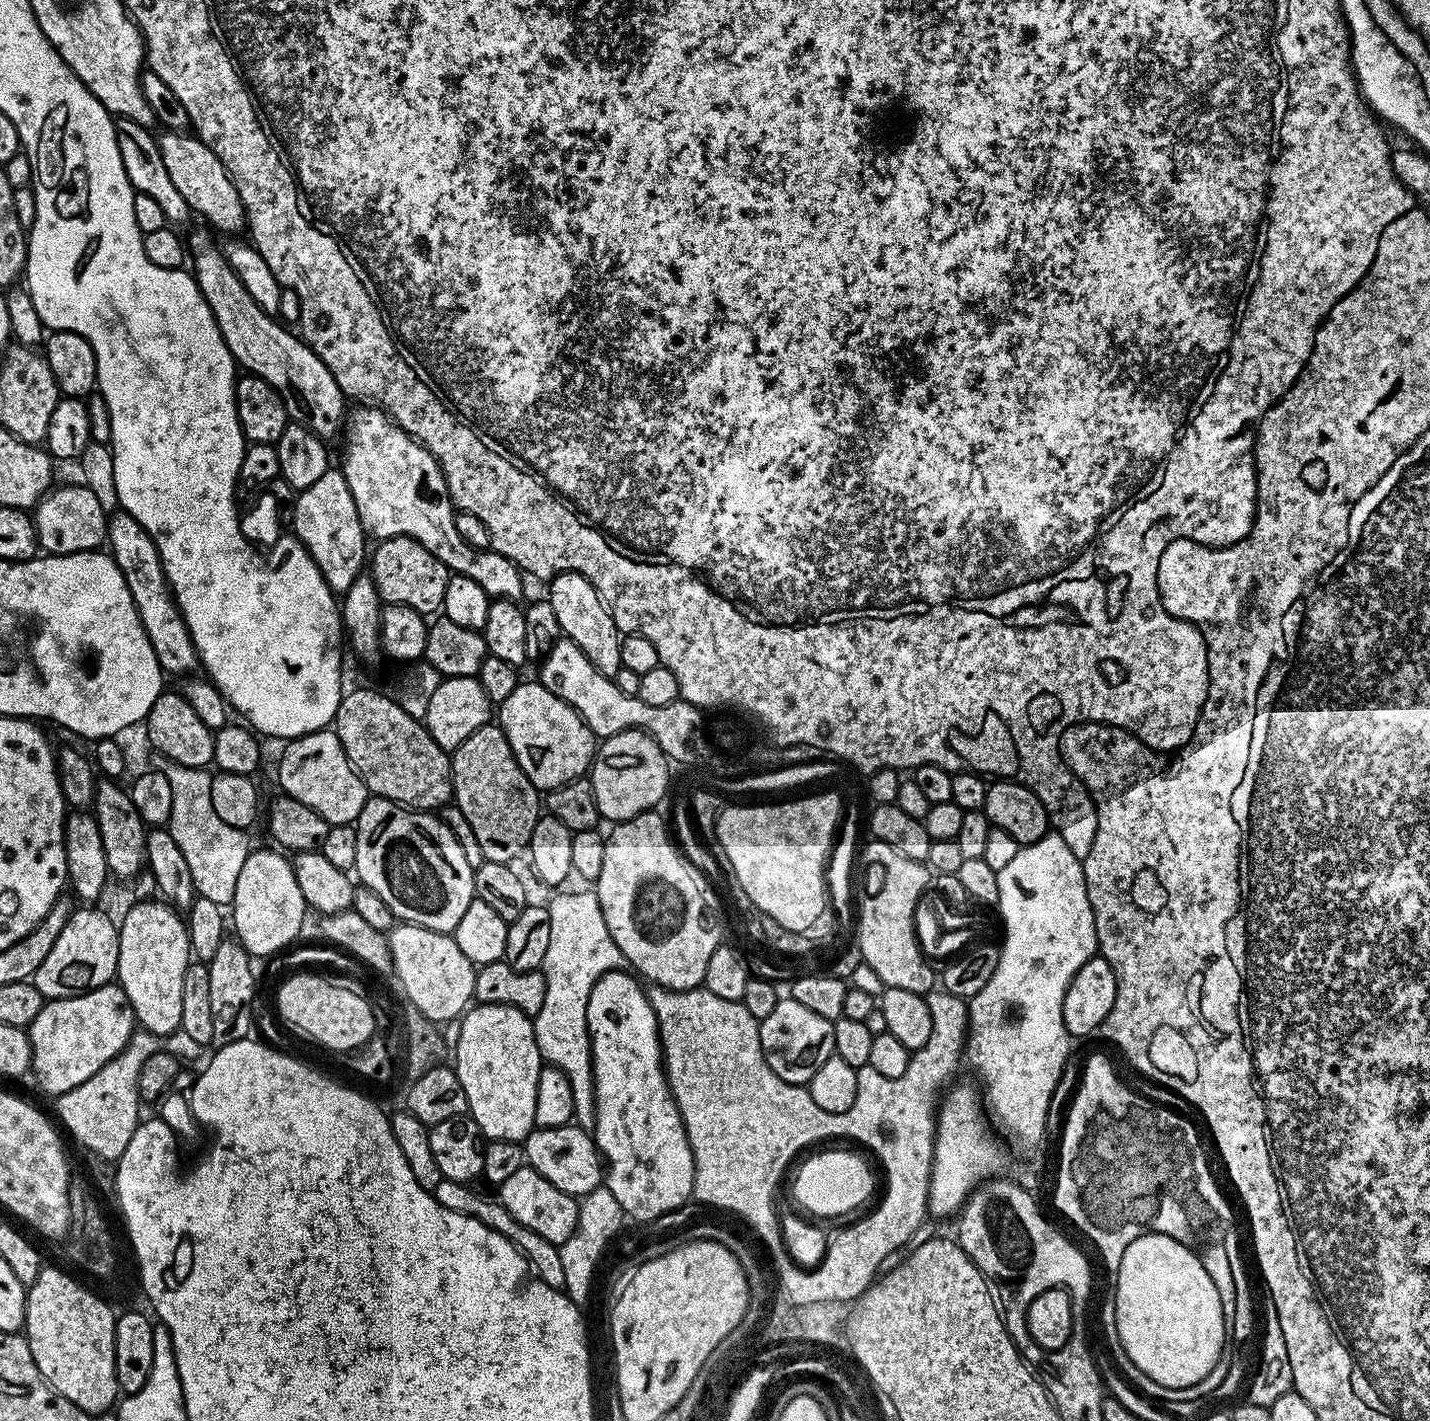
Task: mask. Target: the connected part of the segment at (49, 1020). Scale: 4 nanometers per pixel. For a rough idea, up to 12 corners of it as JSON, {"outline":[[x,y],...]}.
{"outline":[[116,982],[47,1001],[31,1075],[58,1098],[137,1028]]}

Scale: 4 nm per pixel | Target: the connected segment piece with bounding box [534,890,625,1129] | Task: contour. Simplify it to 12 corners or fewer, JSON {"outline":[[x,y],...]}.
{"outline":[[595,891],[546,907],[541,1057],[574,1090],[574,1120],[596,1123],[586,1006],[625,963]]}

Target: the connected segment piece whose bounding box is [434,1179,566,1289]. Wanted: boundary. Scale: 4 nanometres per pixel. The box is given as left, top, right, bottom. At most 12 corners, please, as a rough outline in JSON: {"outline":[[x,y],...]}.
{"outline":[[444,1179],[434,1195],[524,1253],[539,1280],[563,1289],[559,1247],[526,1230],[499,1199]]}

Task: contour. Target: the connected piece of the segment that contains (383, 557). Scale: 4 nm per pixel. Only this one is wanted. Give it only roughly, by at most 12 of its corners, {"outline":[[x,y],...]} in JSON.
{"outline":[[409,536],[370,552],[384,604],[443,609],[450,573]]}

